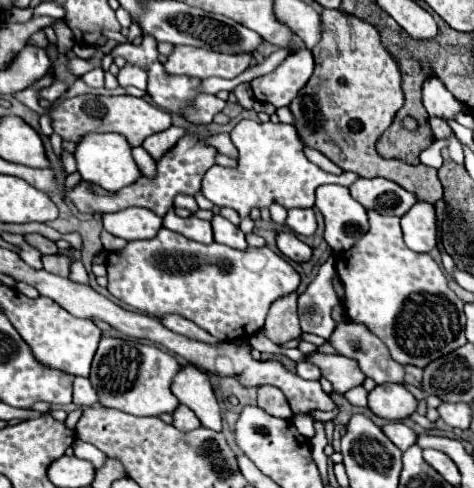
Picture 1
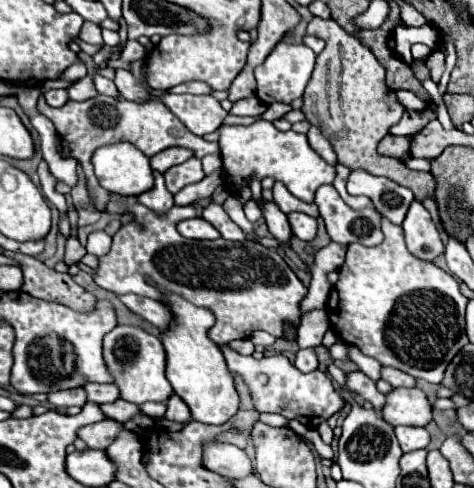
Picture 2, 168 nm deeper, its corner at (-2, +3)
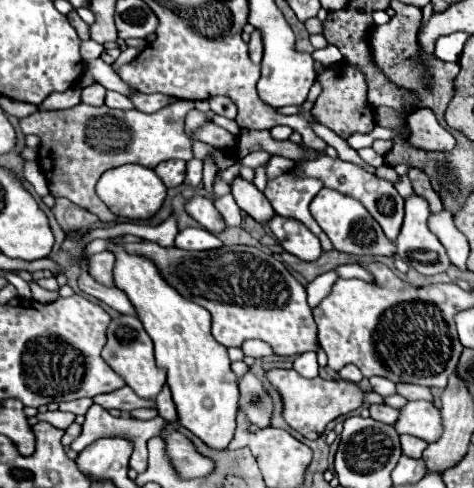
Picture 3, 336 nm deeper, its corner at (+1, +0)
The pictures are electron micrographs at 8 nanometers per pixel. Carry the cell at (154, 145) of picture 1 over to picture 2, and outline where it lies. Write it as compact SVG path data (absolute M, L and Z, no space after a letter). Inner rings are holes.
M164 148L162 152L158 152L156 156L150 158L150 164L152 164L154 170L166 172L168 168L182 164L192 156L194 156L194 152L190 152L190 148Z

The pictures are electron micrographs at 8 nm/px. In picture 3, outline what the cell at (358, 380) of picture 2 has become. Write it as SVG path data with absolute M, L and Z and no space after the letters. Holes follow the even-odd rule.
M371 405L369 413L371 413L371 417L375 421L387 423L387 425L395 425L397 417L399 417L399 411L393 409L393 407L389 407L389 405Z

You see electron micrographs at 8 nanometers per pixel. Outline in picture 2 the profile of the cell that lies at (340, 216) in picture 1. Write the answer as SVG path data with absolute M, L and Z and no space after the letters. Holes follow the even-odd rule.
M324 184L316 190L316 204L320 210L320 216L326 222L326 232L332 238L332 242L338 244L364 244L364 246L376 246L382 242L382 230L380 230L380 216L366 208L366 210L352 210L336 192L332 184Z

